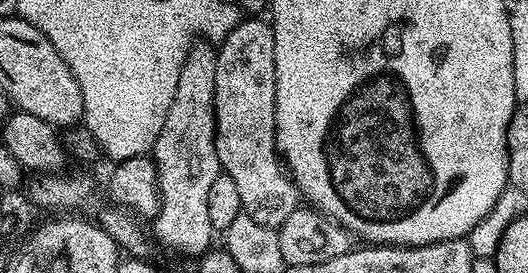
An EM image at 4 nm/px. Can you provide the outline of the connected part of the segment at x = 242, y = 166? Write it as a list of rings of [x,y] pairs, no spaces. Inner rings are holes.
[[[246,19],[227,34],[217,49],[214,117],[218,130],[214,133],[214,141],[222,172],[236,182],[242,211],[256,218],[256,222],[277,228],[284,218],[288,218],[288,214],[299,208],[300,193],[290,179],[274,143],[274,29],[265,19]]]

